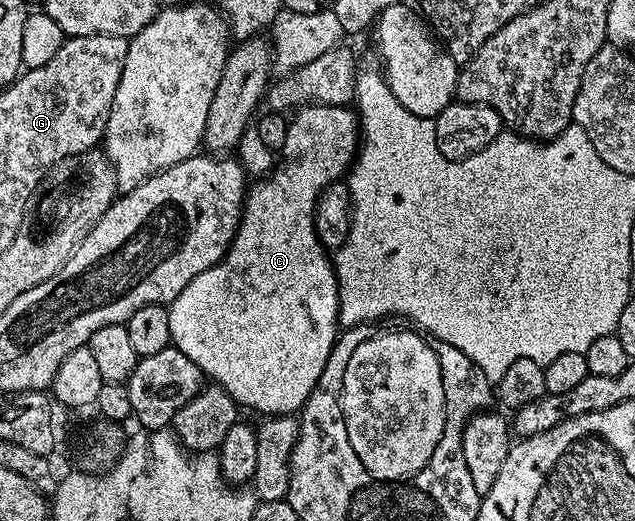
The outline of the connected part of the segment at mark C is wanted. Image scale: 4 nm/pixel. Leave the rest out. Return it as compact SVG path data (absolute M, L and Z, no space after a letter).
M310 103L297 108L288 122L288 137L284 137L284 145L280 152L281 158L277 160L276 166L270 171L268 177L259 178L255 182L258 184L255 187L253 184L247 190L242 204L242 220L238 222L234 240L230 243L226 256L216 265L212 265L212 269L200 273L200 277L192 277L192 281L188 281L188 285L184 285L184 289L179 295L168 304L168 329L170 330L171 344L177 347L180 353L184 353L184 357L188 357L188 361L195 363L207 380L223 387L237 401L239 408L251 407L252 410L259 411L259 416L262 417L293 416L295 413L301 412L303 405L311 402L312 395L310 393L318 391L320 373L324 373L324 365L328 365L328 357L340 334L340 324L338 322L338 282L336 281L334 264L327 248L323 247L318 239L314 228L314 210L322 190L330 186L331 183L339 182L349 172L359 146L360 120L349 106L334 107L328 103Z

